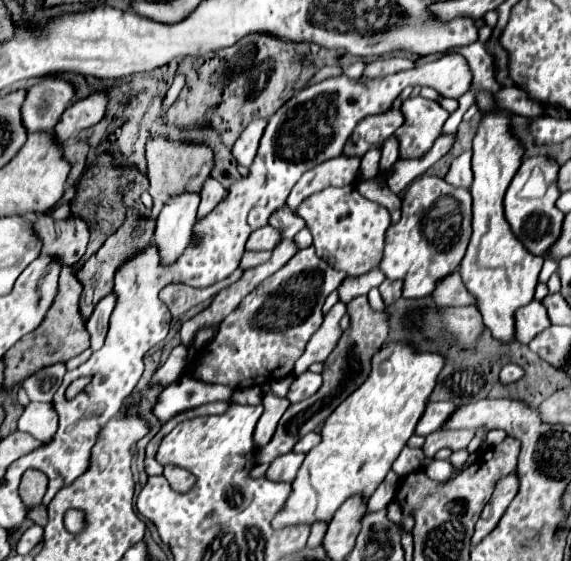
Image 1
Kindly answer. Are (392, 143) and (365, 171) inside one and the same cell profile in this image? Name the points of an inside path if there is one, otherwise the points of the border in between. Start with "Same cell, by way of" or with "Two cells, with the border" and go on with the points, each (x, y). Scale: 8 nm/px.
Two cells, with the border (380, 148), (382, 155), (379, 162), (380, 171)

